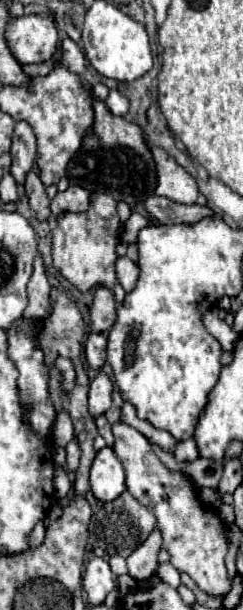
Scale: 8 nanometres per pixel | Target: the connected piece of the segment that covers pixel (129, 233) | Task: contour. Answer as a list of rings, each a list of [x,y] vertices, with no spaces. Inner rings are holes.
[[[131,213],[131,217],[125,221],[125,225],[123,225],[123,229],[121,229],[121,239],[123,239],[125,243],[135,243],[139,229],[143,229],[145,225],[149,225],[149,221],[147,221],[143,215]]]

